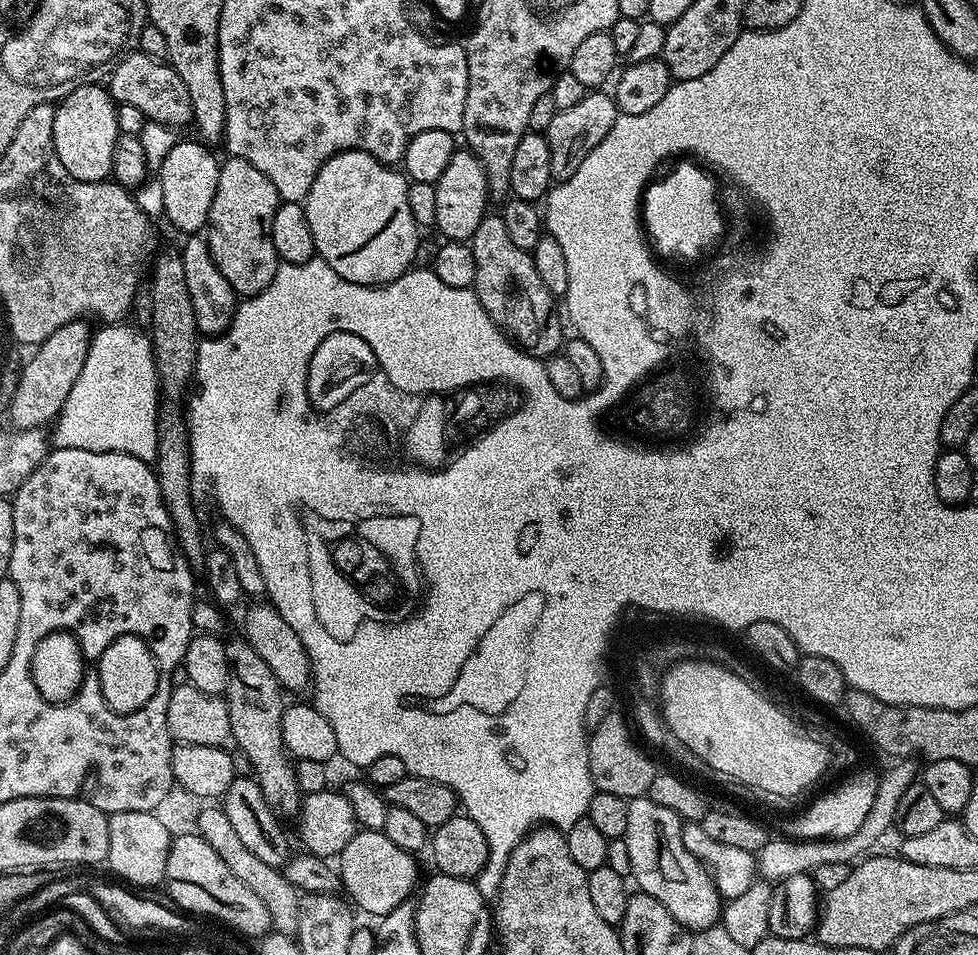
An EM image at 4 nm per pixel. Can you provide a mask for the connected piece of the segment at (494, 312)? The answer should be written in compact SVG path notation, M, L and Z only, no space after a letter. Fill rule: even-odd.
M485 215L470 241L474 250L474 266L478 266L474 285L476 297L501 332L523 352L537 358L555 356L566 340L560 329L560 320L556 317L557 301L550 290L546 290L542 278L538 278L531 255L518 250L518 246L510 242L503 215L492 215Z

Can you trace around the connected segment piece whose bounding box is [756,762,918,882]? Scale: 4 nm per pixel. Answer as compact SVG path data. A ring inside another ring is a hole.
M896 762L888 773L879 777L877 786L877 796L874 798L873 806L862 822L862 826L855 830L854 834L844 839L791 839L779 838L780 840L769 839L758 849L756 856L756 866L759 875L768 882L779 882L790 878L791 876L802 876L811 873L818 866L827 864L847 864L857 861L866 853L869 853L872 847L880 840L880 835L887 828L891 829L896 823L896 811L898 810L898 798L917 779L918 772L911 768L911 763Z

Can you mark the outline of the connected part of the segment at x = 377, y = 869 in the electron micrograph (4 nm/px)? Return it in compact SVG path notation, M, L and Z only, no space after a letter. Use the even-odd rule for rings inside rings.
M383 830L357 831L356 836L346 842L338 857L338 873L343 891L357 909L360 907L362 911L369 912L373 918L385 916L394 910L394 906L405 903L411 897L408 895L412 887L413 892L417 887L416 860L413 853L402 850L402 846L394 846Z

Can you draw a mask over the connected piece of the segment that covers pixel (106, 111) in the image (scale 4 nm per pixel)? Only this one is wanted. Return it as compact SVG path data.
M80 82L76 89L56 104L52 151L72 180L98 182L111 177L114 146L121 133L116 117L118 105L107 87L103 83L88 83Z

